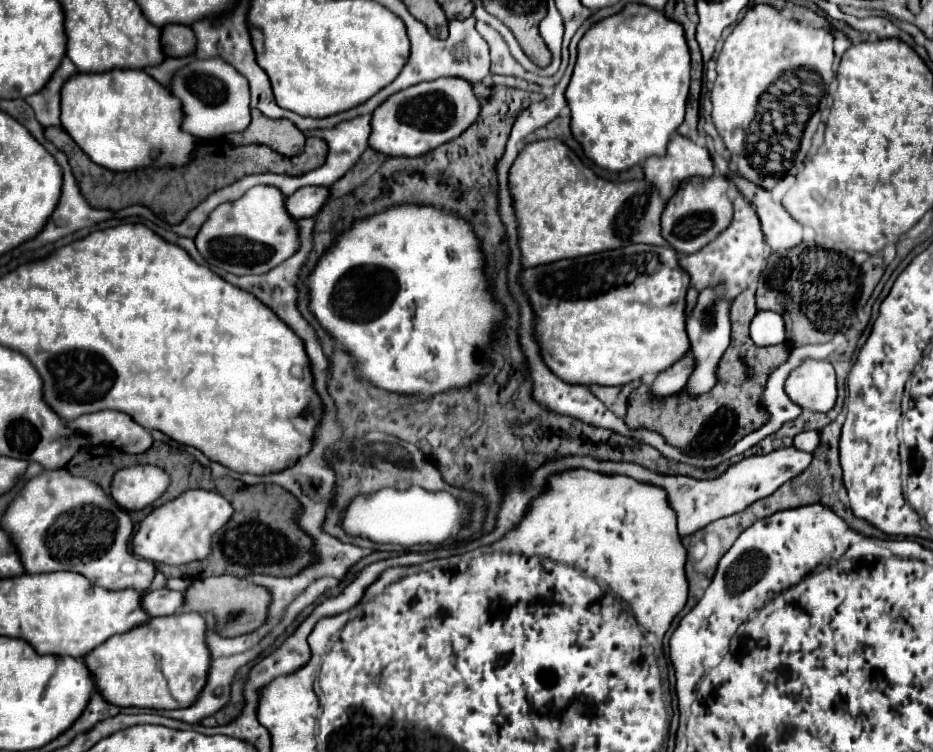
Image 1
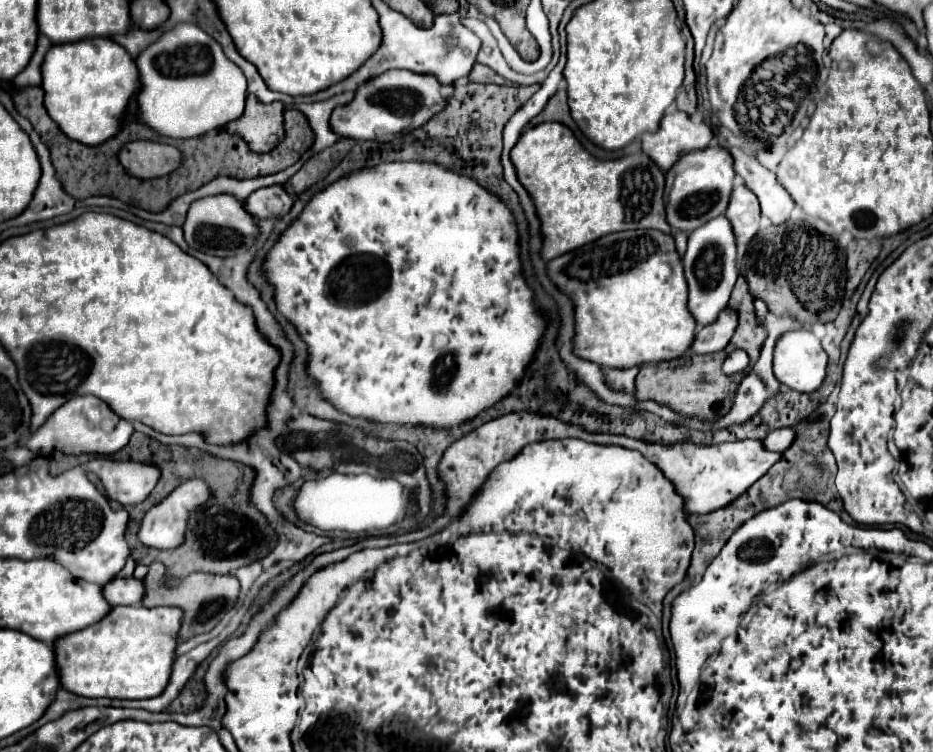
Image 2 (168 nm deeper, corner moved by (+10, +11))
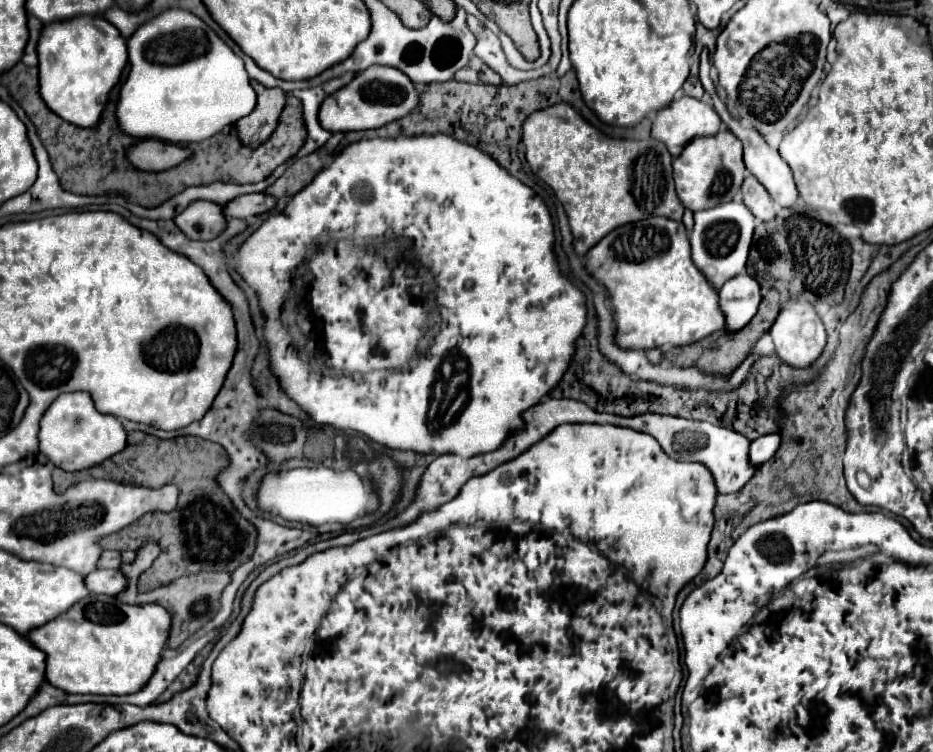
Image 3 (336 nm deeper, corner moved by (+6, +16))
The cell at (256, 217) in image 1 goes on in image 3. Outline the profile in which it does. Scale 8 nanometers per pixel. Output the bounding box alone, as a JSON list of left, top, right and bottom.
[174,200,228,240]

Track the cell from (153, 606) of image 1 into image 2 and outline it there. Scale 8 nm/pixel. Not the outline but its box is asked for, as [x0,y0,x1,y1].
[102,577,144,607]

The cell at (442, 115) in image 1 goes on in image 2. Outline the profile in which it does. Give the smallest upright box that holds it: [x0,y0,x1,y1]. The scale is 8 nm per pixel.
[330,69,446,143]

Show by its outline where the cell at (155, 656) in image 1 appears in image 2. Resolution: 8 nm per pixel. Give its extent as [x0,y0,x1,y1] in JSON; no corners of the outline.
[54,607,182,699]

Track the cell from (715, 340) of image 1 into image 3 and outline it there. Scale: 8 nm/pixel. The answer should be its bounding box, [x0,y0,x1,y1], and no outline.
[690,200,754,292]

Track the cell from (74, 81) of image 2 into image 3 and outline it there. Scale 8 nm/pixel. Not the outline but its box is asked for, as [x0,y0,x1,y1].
[38,18,128,128]

